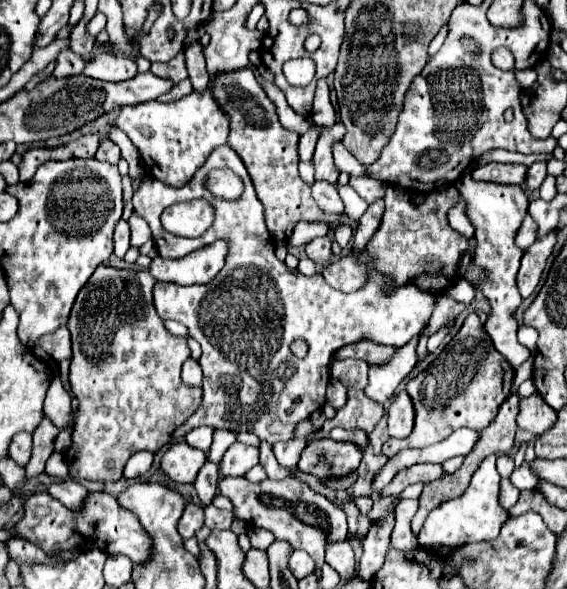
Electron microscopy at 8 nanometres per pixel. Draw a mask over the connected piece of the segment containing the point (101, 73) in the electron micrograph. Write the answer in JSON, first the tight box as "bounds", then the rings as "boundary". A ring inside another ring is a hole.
{"bounds":[85,53,137,81],"boundary":[[[99,53],[93,59],[85,61],[87,77],[101,81],[125,81],[137,75],[137,65],[131,57],[115,55],[115,53]]]}

